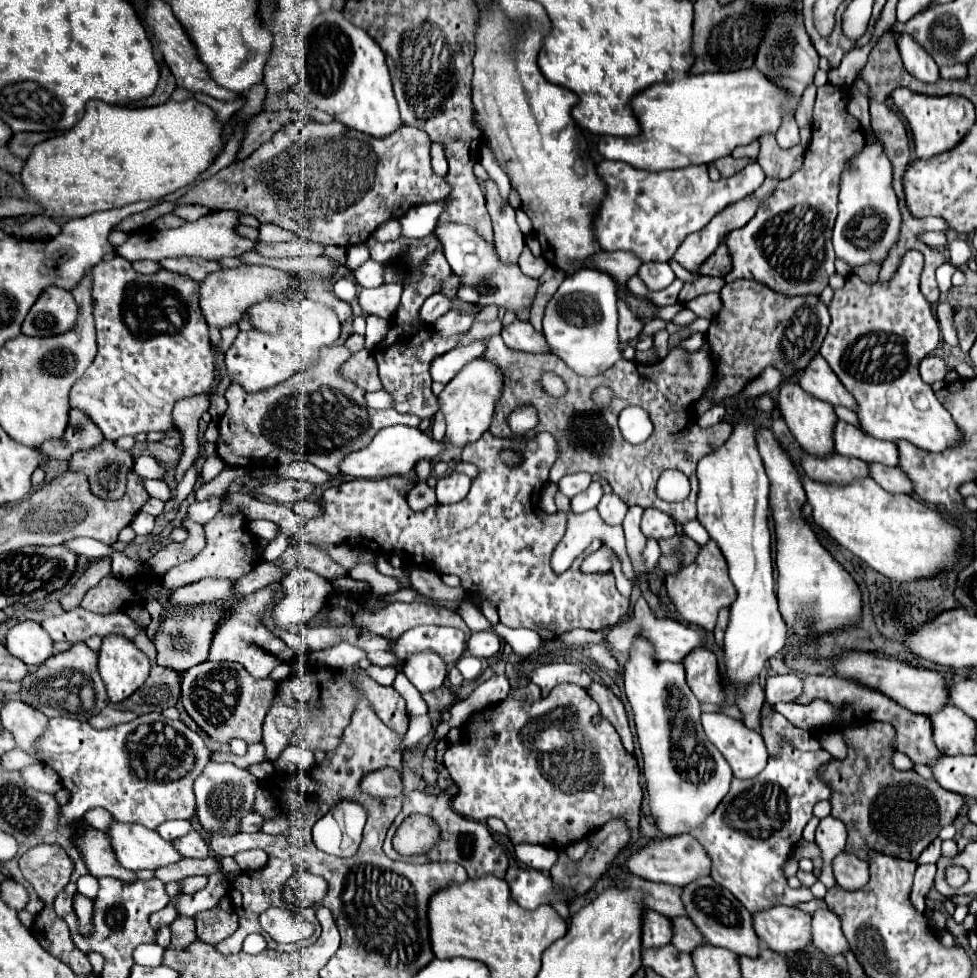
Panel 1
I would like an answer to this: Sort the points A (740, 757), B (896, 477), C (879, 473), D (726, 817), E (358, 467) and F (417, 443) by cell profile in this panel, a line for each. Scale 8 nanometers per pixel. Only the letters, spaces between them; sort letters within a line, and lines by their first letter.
A
B C
D
E F

